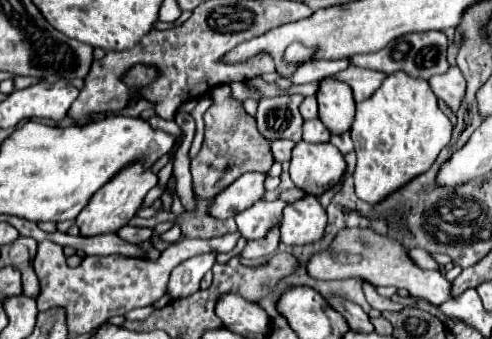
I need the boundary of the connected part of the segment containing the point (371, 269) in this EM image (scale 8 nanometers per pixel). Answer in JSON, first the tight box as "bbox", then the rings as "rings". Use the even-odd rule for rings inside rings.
{"bbox":[307,227,451,305],"rings":[[[361,227],[341,229],[325,251],[319,251],[309,257],[307,273],[309,273],[309,277],[321,279],[321,281],[357,277],[375,287],[391,285],[397,289],[407,289],[411,295],[427,299],[433,305],[441,305],[445,299],[451,297],[449,281],[445,279],[445,275],[417,267],[413,263],[413,259],[409,257],[407,249],[401,245],[401,241],[391,239],[387,235],[379,235],[373,229],[361,229]]]}

